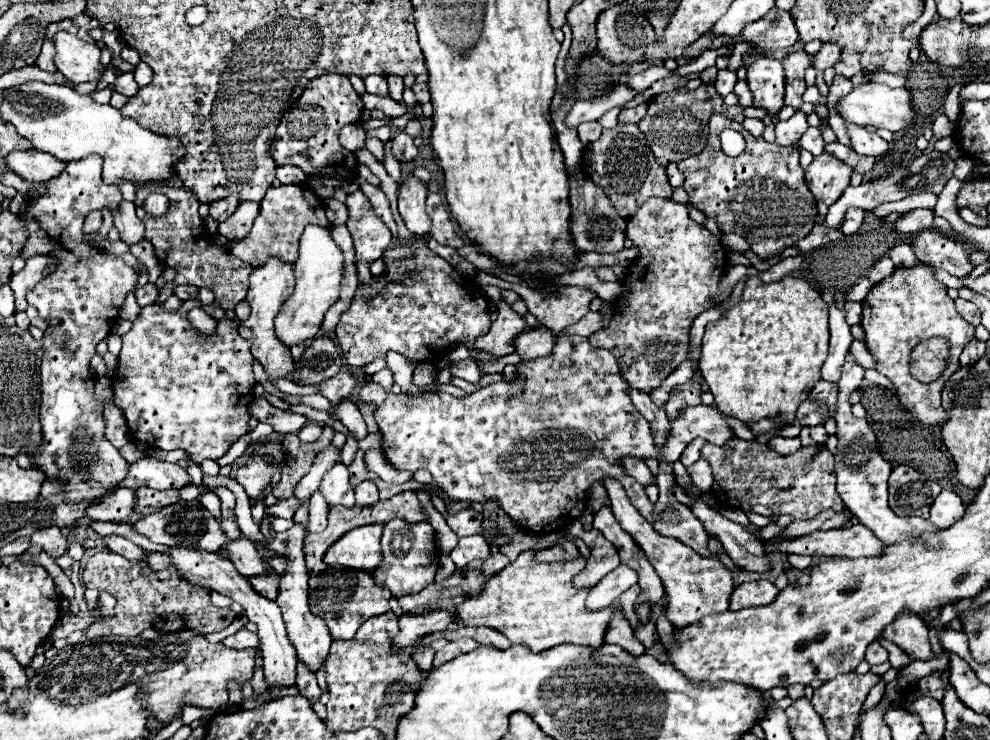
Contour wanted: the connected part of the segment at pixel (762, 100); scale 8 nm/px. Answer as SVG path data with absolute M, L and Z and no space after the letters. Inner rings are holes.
M757 58L747 66L747 84L753 94L753 106L763 108L769 116L777 116L783 104L783 64L773 58Z

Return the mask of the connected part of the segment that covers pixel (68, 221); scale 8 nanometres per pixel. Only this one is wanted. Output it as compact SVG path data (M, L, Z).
M89 156L85 160L69 162L65 172L49 180L49 196L41 196L29 202L23 218L23 224L29 230L29 240L21 252L23 258L35 254L51 254L59 258L57 270L39 282L27 296L27 304L39 310L41 318L57 320L59 324L49 326L43 336L43 364L41 364L41 430L43 442L41 446L31 452L31 464L41 468L47 474L47 480L59 480L65 484L61 490L65 494L67 504L79 504L87 500L101 498L117 488L121 480L127 478L129 462L119 454L119 450L105 438L105 420L103 420L103 406L95 398L95 378L91 376L89 362L95 356L95 346L105 340L117 322L119 308L129 292L137 288L137 272L127 266L119 256L105 254L83 240L83 220L91 210L107 208L115 210L123 200L121 190L117 186L103 184L101 178L101 160L99 156Z

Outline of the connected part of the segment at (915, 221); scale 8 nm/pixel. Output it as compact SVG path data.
M925 208L911 210L911 212L903 214L895 222L897 232L903 232L903 234L919 234L921 230L931 228L931 226L933 226L933 222L931 222L931 210L925 210Z

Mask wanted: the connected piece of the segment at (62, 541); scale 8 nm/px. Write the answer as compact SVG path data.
M57 526L41 528L39 532L35 532L31 536L31 544L41 544L51 558L59 558L67 550L67 538L63 538L63 534L61 534L61 530Z

